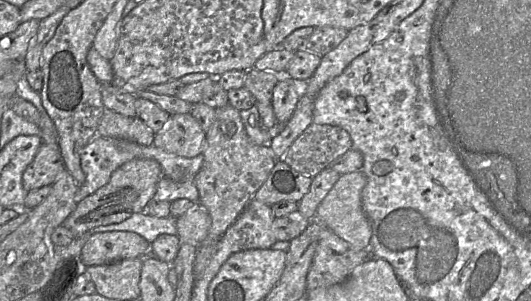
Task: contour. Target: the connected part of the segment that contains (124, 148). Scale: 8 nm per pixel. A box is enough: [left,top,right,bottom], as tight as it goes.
[77,135,204,203]

